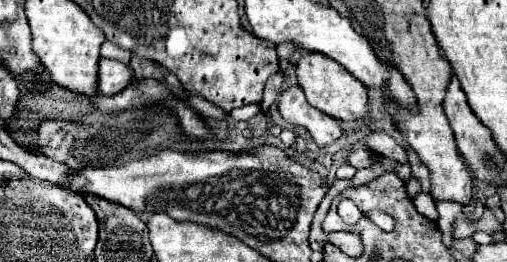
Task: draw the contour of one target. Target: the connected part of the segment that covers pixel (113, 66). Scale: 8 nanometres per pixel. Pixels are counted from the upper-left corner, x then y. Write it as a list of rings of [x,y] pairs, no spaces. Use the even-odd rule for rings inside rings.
[[[100,59],[98,63],[98,91],[102,95],[114,95],[122,91],[132,79],[132,71],[128,65],[118,63],[114,59]]]

